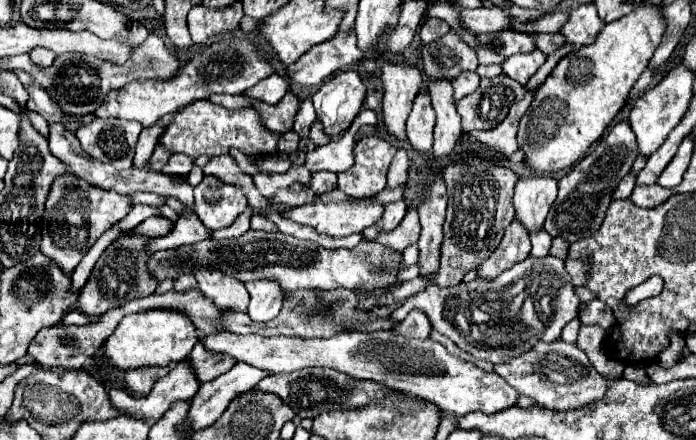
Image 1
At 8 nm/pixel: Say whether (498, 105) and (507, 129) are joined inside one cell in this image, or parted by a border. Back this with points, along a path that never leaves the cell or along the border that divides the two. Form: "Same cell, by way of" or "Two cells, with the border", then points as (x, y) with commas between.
Two cells, with the border (467, 135), (476, 130), (486, 131), (496, 128), (508, 115), (510, 108), (515, 103), (524, 99), (526, 91)

